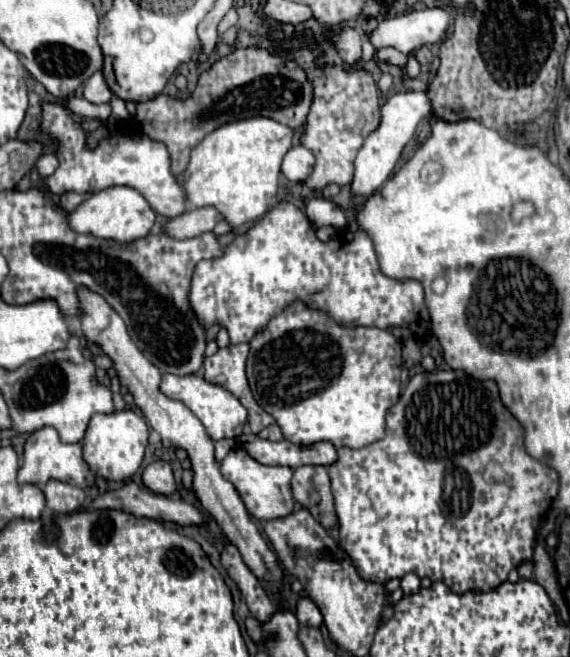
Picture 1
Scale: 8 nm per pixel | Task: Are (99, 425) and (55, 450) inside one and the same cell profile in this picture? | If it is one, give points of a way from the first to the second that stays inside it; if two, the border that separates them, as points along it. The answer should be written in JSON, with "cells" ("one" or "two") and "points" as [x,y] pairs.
{"cells":"two","points":[[83,442],[84,461],[88,462],[88,465],[90,466],[91,470],[98,477]]}

